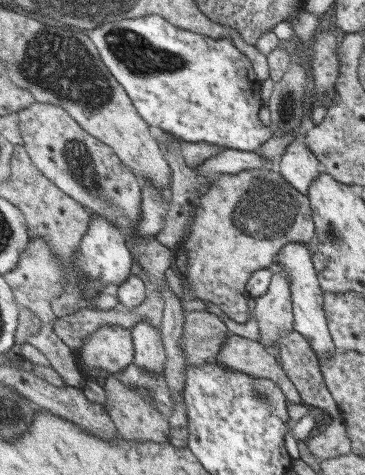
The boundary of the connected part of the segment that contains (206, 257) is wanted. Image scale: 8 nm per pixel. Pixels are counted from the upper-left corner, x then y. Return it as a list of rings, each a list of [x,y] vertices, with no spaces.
[[[269,164],[265,168],[242,170],[236,174],[222,174],[215,175],[213,178],[214,183],[207,187],[206,190],[201,192],[199,207],[195,210],[194,217],[190,222],[190,231],[184,240],[184,250],[186,250],[186,265],[184,268],[184,276],[186,276],[186,282],[191,287],[191,291],[194,297],[199,300],[212,302],[216,304],[221,312],[224,312],[228,318],[238,323],[244,323],[250,318],[253,313],[251,308],[247,307],[247,298],[249,296],[247,291],[247,282],[252,273],[261,268],[267,268],[268,266],[277,266],[279,262],[280,250],[290,242],[294,243],[307,243],[315,233],[315,223],[313,222],[312,206],[309,203],[309,195],[307,193],[301,194],[296,191],[293,186],[289,186],[288,182],[285,182],[284,175],[280,173],[280,170],[274,164]]]

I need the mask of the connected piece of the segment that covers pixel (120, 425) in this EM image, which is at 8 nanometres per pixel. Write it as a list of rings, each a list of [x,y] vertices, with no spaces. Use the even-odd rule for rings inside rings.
[[[109,376],[104,382],[108,400],[103,404],[108,417],[112,420],[117,434],[125,440],[147,440],[163,442],[168,436],[167,417],[159,412],[150,401],[150,394],[147,389],[138,388],[136,391],[128,388],[117,378]]]

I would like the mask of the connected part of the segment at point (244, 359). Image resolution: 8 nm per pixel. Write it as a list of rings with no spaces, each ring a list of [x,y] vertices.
[[[231,334],[221,344],[214,359],[219,365],[230,370],[239,370],[243,374],[269,378],[283,390],[284,397],[293,404],[302,402],[293,383],[284,373],[273,356],[257,341]]]

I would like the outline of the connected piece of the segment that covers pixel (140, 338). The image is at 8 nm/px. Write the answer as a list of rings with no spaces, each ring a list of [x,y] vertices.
[[[139,321],[131,328],[131,335],[136,349],[133,365],[146,371],[161,372],[164,368],[165,352],[157,327]]]

